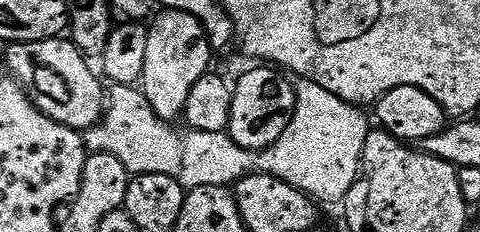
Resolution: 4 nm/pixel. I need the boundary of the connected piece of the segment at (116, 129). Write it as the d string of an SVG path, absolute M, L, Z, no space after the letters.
M301 79L295 88L297 102L287 131L271 147L256 150L239 147L228 132L180 133L173 129L177 127L155 115L140 88L113 85L108 90L101 120L84 130L85 147L89 153L115 155L131 175L167 175L187 191L220 185L233 187L252 173L266 173L318 203L344 202L360 174L363 143L371 131L371 121L369 125L364 108L339 99L339 95L331 95L319 83Z

